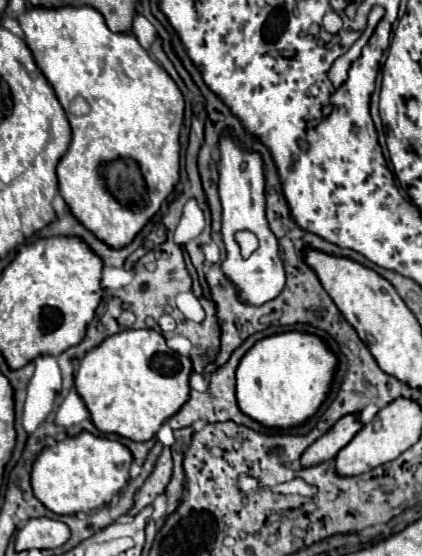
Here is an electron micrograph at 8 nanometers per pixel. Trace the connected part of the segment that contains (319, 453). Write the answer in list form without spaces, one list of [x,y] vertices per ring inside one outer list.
[[[347,415],[343,417],[329,433],[325,433],[321,439],[317,439],[301,457],[303,467],[311,467],[317,463],[323,463],[327,459],[333,459],[361,429],[357,417]]]

